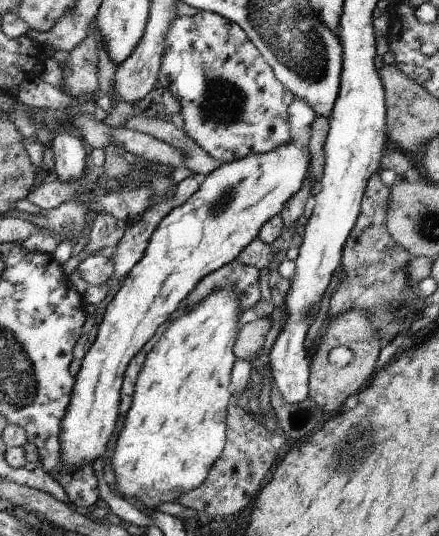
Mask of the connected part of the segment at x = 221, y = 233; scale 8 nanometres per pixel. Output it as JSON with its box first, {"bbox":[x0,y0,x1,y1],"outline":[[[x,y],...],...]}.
{"bbox":[62,140,311,472],"outline":[[[292,140],[271,152],[243,157],[242,160],[224,162],[220,167],[200,179],[198,191],[181,206],[174,209],[158,224],[151,235],[144,257],[129,271],[120,290],[106,307],[98,325],[98,334],[90,350],[83,357],[82,368],[76,376],[70,408],[63,419],[62,442],[65,472],[73,472],[104,456],[106,443],[112,437],[118,421],[120,387],[126,379],[128,364],[156,338],[164,323],[180,309],[187,295],[194,291],[199,281],[227,263],[234,261],[239,253],[259,237],[262,227],[272,217],[280,215],[287,201],[300,191],[303,181],[310,173],[311,155],[308,150],[297,147]]]}

